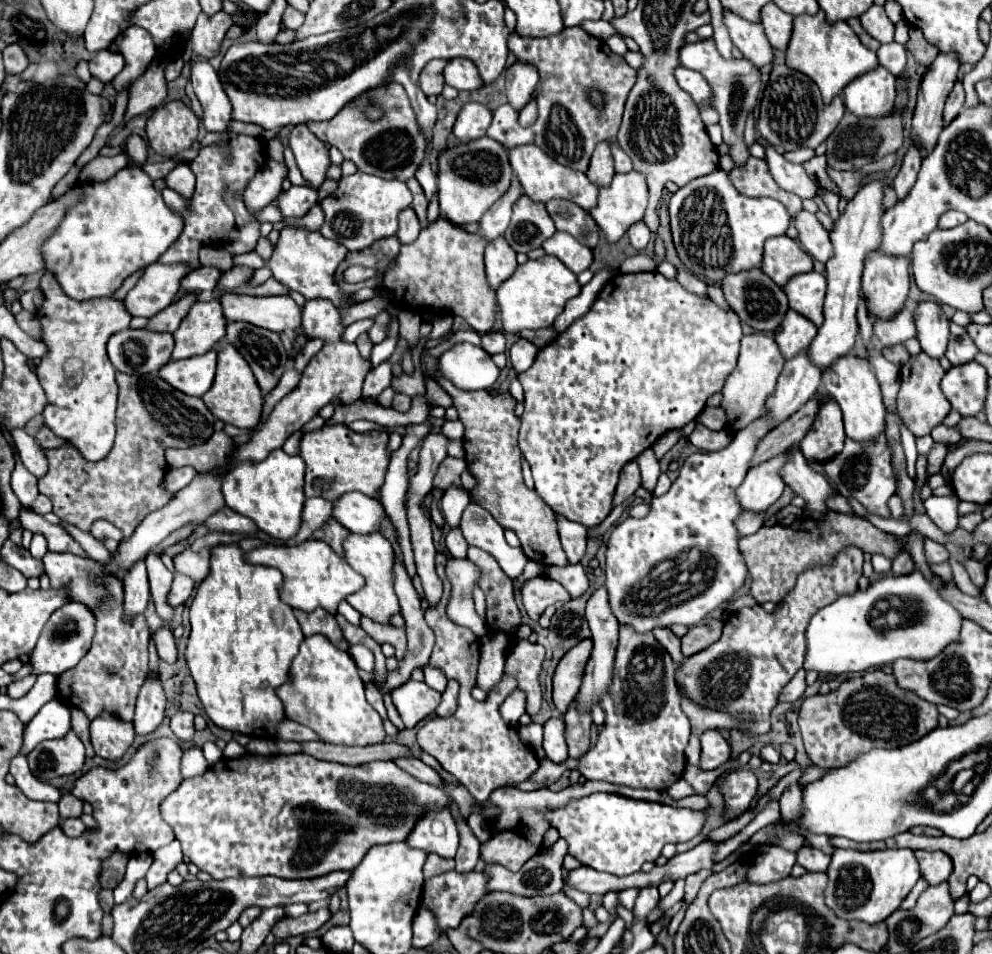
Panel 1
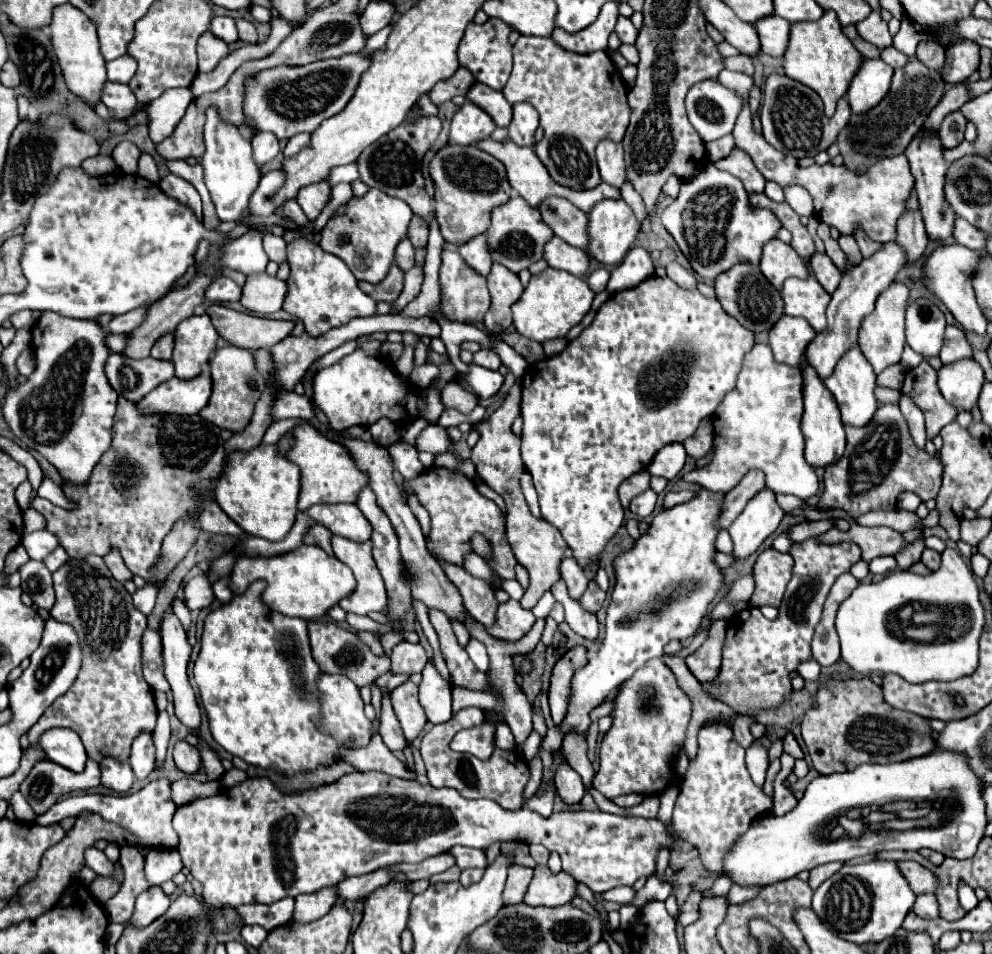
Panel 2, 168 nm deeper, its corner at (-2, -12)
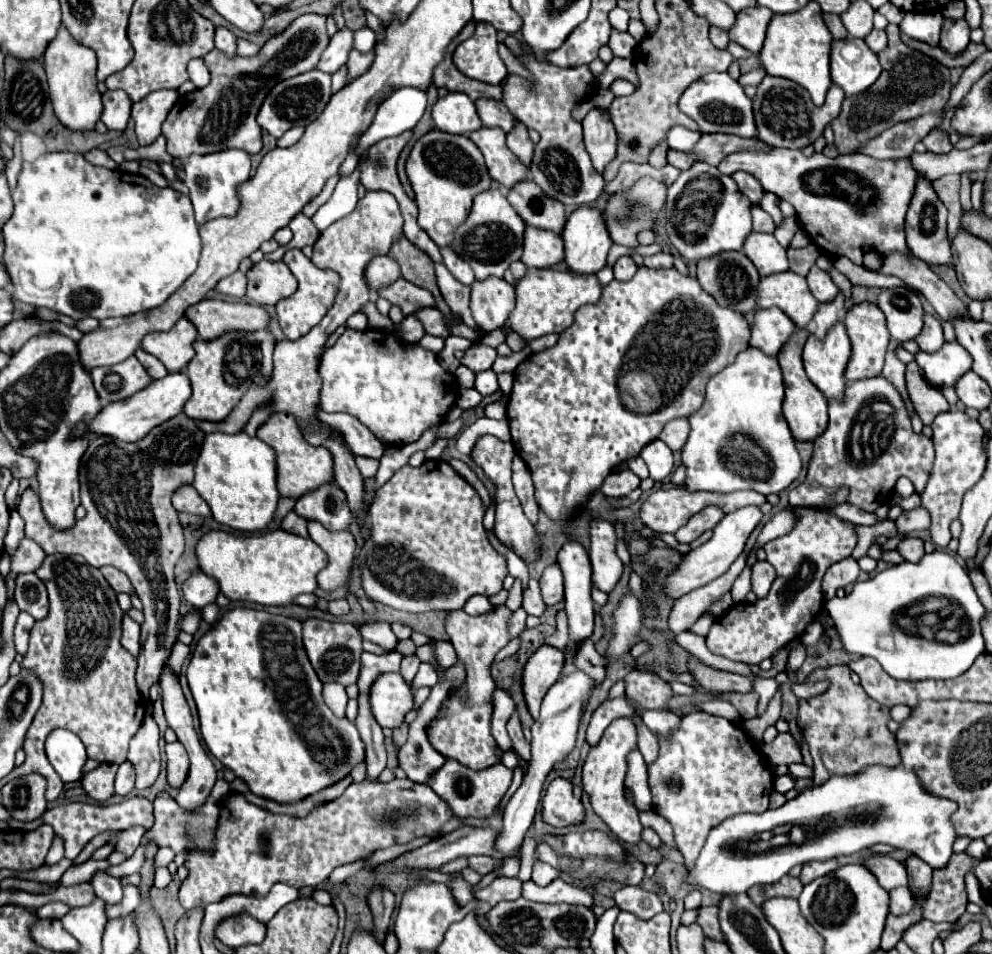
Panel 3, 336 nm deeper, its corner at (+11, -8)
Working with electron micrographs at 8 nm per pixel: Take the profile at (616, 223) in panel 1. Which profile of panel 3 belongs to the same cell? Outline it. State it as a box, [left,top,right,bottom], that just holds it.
[561,208,613,274]

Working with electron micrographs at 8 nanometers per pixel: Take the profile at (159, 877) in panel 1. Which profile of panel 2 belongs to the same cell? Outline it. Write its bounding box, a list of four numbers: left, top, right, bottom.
[126,886,170,928]

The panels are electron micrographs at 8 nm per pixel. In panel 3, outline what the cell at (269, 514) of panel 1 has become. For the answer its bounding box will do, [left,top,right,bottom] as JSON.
[193,432,279,532]

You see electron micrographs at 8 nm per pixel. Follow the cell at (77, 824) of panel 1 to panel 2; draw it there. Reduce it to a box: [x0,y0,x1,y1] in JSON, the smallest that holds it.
[86,848,114,878]

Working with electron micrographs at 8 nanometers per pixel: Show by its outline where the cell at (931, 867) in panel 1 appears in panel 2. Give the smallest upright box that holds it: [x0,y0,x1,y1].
[898,862,936,894]

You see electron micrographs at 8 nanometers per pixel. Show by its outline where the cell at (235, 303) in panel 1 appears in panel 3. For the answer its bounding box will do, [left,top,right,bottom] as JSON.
[185,300,269,340]

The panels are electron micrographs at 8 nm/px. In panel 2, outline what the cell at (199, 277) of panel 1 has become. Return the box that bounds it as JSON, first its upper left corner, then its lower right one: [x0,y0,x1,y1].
[206,276,242,302]

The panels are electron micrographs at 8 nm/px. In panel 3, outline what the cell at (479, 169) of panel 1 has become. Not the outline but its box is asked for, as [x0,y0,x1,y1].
[407,130,491,248]

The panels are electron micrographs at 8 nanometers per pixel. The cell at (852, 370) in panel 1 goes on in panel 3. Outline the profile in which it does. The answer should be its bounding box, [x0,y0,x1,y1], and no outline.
[803,324,851,402]

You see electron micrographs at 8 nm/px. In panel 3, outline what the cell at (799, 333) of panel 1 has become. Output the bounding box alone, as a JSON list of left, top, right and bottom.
[749,308,795,356]

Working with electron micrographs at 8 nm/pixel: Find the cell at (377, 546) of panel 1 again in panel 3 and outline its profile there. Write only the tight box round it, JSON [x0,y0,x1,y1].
[309,522,355,594]

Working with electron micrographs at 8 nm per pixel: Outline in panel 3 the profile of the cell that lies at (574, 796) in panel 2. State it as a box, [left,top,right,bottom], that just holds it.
[543,778,583,826]

